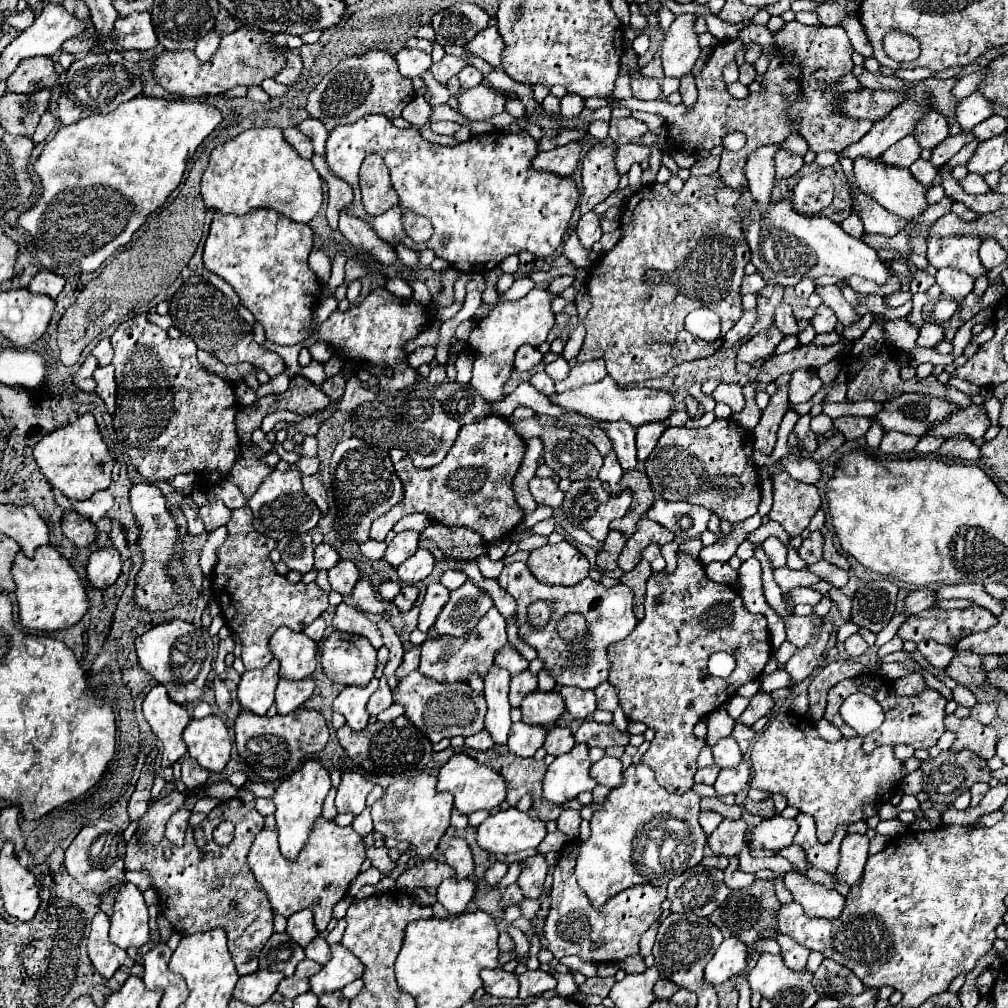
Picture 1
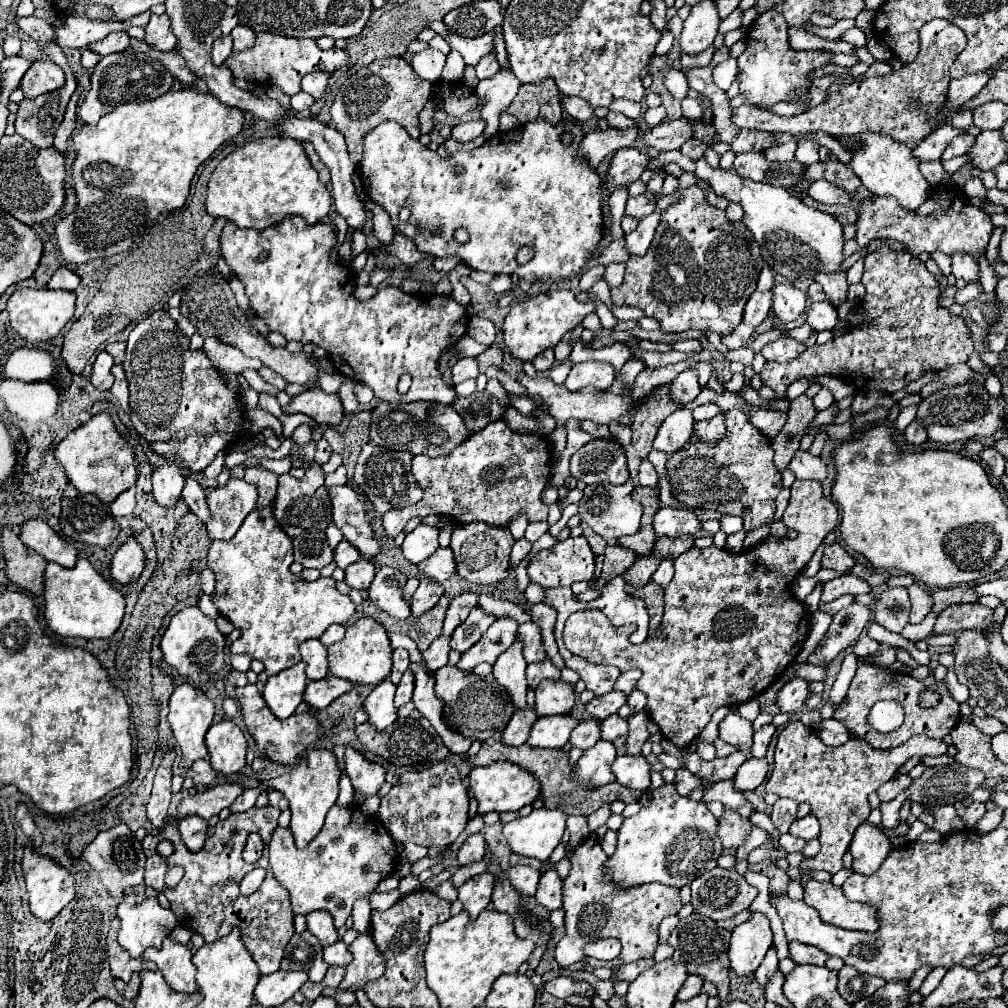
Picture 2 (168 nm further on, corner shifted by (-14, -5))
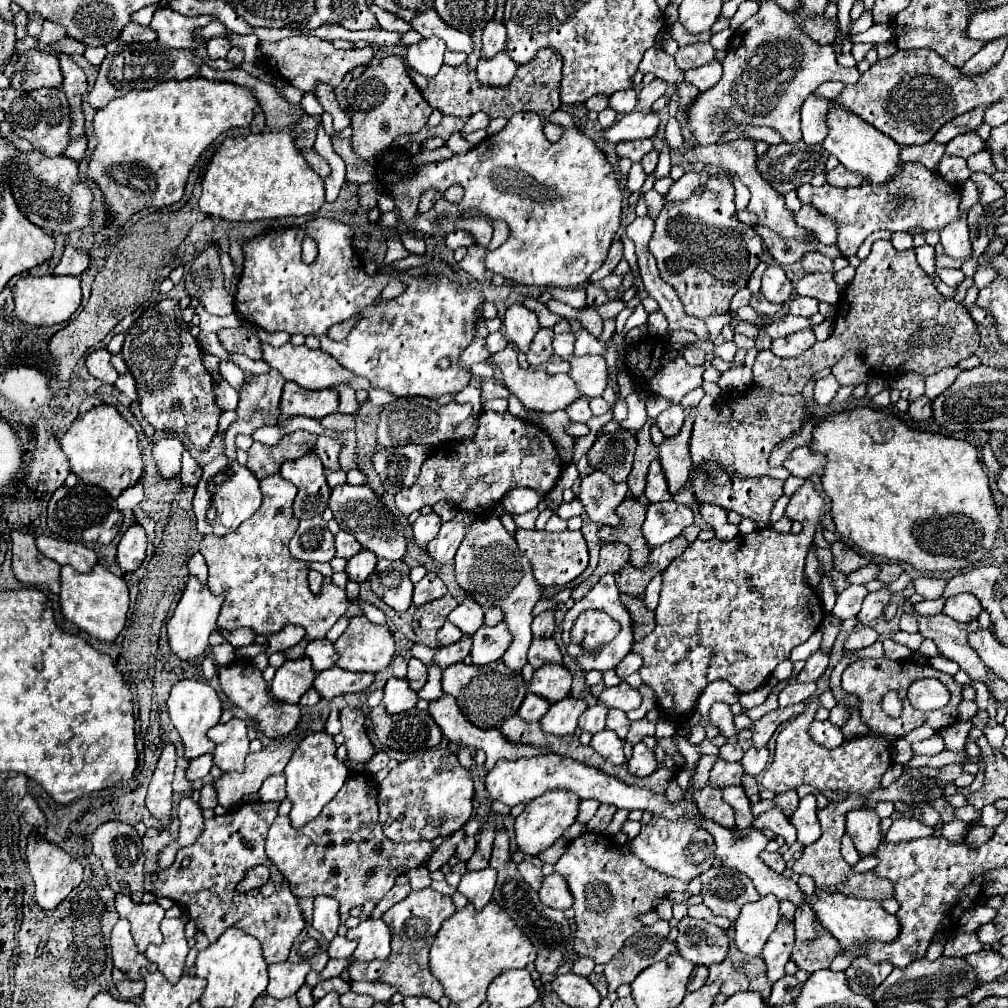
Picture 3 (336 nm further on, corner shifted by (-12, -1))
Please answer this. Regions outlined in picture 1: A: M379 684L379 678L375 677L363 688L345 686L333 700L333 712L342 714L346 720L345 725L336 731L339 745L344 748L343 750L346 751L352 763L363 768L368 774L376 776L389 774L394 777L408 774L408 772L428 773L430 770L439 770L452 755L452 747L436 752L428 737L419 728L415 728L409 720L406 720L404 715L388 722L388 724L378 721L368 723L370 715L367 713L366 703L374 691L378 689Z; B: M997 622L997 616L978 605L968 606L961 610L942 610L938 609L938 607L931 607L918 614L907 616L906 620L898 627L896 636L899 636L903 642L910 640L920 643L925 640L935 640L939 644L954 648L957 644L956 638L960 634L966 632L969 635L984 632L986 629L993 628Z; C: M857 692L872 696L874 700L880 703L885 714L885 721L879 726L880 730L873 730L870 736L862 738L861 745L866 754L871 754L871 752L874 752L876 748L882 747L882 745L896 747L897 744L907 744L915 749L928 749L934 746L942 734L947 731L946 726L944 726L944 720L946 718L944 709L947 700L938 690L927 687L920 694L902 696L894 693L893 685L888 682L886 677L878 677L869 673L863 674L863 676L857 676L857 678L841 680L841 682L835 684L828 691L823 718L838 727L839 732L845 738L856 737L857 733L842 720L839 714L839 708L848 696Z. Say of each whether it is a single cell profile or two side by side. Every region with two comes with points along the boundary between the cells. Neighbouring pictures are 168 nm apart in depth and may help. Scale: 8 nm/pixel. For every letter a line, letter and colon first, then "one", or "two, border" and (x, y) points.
A: two, border (369, 724), (360, 730), (351, 729), (345, 725)
B: one
C: one

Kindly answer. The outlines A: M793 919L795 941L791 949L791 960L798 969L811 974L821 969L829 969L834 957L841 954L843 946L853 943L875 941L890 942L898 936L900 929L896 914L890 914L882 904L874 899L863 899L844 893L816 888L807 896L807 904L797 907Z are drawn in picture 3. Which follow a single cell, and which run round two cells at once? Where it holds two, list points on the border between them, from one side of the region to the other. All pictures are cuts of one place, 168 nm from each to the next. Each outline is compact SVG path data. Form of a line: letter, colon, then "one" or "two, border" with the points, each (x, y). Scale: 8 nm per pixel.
A: two, border (808, 903), (818, 922), (843, 945)

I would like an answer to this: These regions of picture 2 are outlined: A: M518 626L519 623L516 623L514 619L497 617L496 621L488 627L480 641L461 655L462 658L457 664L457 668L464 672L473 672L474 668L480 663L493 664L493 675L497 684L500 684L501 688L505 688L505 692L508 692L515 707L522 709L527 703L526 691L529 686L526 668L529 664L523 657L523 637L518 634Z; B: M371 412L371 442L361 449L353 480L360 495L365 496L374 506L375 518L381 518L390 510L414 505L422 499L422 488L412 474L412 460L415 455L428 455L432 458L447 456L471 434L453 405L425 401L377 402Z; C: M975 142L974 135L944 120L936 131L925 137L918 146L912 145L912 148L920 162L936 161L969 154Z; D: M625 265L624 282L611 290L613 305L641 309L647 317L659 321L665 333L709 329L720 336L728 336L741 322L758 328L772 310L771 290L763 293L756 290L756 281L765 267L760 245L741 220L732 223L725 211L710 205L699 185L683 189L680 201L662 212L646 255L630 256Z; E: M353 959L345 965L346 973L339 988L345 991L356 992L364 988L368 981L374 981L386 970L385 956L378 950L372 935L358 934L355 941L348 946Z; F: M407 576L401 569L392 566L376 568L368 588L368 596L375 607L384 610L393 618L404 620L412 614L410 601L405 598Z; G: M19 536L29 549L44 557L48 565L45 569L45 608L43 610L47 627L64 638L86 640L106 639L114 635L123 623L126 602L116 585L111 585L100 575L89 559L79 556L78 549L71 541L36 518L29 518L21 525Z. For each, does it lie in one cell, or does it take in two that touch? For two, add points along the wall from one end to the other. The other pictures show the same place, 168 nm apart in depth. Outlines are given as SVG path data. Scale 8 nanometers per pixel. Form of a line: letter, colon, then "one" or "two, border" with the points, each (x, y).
A: two, border (517, 633), (511, 644), (493, 664)
B: two, border (370, 442), (393, 450), (409, 451), (414, 455)
C: two, border (965, 132), (958, 134), (945, 147), (941, 153), (941, 159)
D: two, border (756, 291), (743, 305), (742, 321)
E: one
F: one
G: two, border (81, 556), (71, 568), (61, 566), (56, 562), (48, 562)

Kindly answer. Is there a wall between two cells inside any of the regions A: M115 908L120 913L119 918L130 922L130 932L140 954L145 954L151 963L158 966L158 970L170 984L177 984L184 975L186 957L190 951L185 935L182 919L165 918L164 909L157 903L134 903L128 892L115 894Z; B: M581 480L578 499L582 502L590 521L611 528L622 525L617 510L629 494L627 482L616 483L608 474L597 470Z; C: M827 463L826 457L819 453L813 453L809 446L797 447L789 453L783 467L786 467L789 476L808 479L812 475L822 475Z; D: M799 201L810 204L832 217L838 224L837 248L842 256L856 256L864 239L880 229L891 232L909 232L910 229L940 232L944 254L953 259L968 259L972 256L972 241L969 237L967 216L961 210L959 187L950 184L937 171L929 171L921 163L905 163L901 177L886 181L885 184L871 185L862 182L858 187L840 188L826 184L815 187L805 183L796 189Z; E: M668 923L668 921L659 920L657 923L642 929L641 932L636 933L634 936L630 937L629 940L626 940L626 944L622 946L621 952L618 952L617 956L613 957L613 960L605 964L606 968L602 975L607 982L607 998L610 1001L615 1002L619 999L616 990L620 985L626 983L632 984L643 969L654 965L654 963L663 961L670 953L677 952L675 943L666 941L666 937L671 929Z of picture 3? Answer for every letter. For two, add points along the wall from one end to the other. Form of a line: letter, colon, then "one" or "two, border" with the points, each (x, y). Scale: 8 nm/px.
A: two, border (164, 917), (159, 925), (162, 942), (158, 945), (151, 943), (145, 949), (145, 953)
B: one
C: one
D: two, border (964, 213), (959, 219), (949, 223), (941, 232)
E: one

